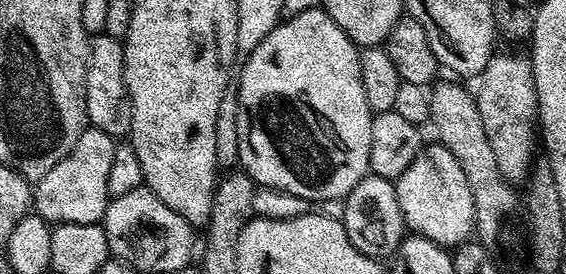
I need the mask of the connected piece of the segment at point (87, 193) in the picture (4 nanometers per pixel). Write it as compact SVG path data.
M87 126L74 141L74 149L46 177L35 180L34 211L49 224L100 223L108 208L108 178L110 165L114 161L118 143L113 136L102 133L102 129Z

